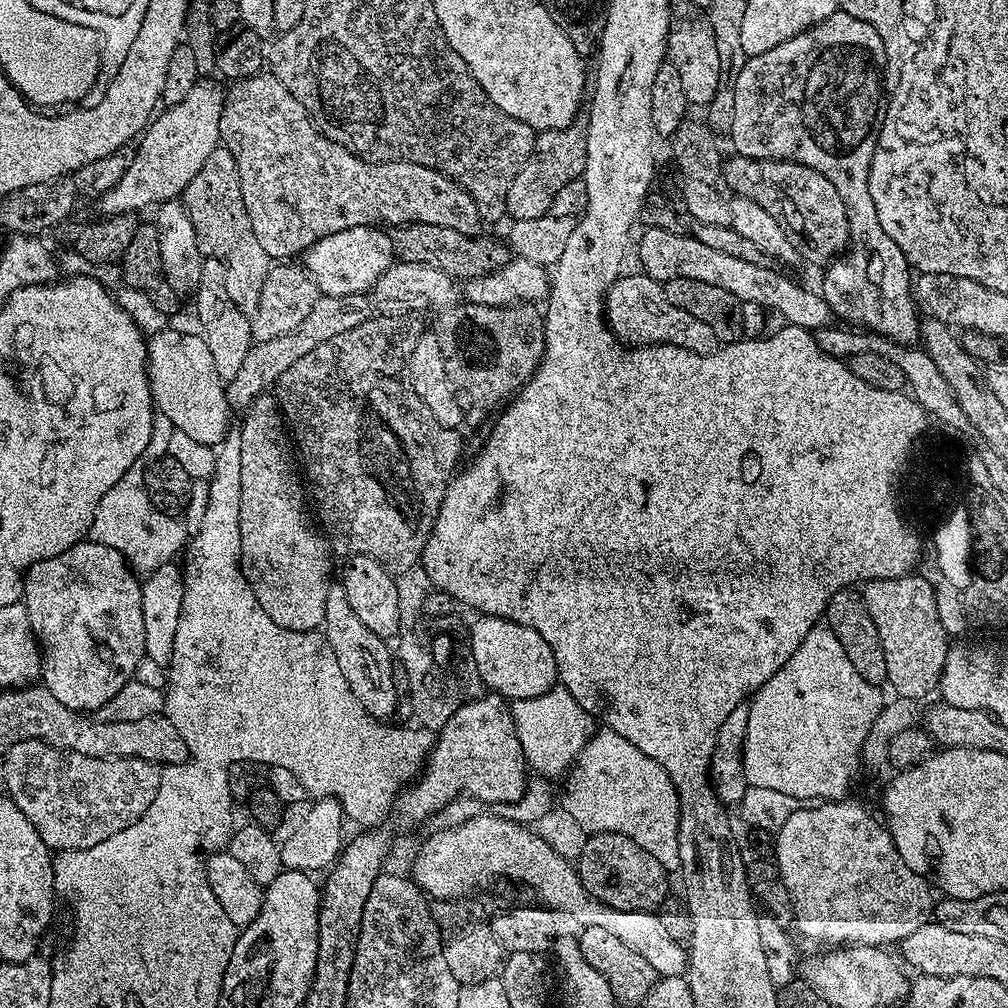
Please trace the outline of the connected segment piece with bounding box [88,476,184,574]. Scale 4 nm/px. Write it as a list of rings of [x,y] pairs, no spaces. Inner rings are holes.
[[[124,476],[114,482],[114,486],[110,486],[96,504],[88,536],[102,546],[118,550],[137,573],[153,572],[158,566],[175,561],[184,544],[183,526],[159,510],[164,511],[153,500],[144,500],[144,492],[140,492],[140,480],[136,480],[136,476]]]

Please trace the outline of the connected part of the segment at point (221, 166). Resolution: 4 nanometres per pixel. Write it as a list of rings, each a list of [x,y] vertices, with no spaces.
[[[218,146],[214,154],[206,158],[202,170],[190,178],[182,193],[182,203],[186,214],[190,214],[190,222],[194,222],[201,249],[211,259],[221,261],[224,265],[222,283],[230,302],[234,302],[238,310],[251,318],[254,310],[258,310],[258,297],[262,294],[262,282],[266,282],[270,258],[266,250],[262,250],[254,234],[254,226],[250,226],[250,218],[242,202],[238,166],[228,148]]]

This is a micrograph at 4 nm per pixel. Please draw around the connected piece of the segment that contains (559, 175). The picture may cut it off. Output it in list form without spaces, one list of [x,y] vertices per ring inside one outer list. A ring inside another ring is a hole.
[[[573,122],[565,128],[551,128],[537,135],[530,158],[525,162],[524,168],[518,170],[506,194],[507,215],[512,220],[548,216],[554,194],[558,194],[558,190],[562,190],[566,182],[574,182],[583,177],[586,166],[586,137],[588,129],[580,122]]]

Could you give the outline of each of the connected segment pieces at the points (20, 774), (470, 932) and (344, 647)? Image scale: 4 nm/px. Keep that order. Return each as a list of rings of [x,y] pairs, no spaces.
[[[19,740],[2,760],[3,791],[30,818],[46,847],[57,853],[98,846],[110,834],[126,830],[154,802],[162,771],[159,764],[129,756],[69,758],[42,740]]]
[[[476,898],[432,900],[430,907],[438,926],[442,954],[446,954],[446,966],[450,966],[450,974],[457,982],[463,986],[493,979],[501,971],[506,953],[498,938],[494,938],[489,909],[484,909]]]
[[[343,583],[331,585],[326,594],[326,614],[322,625],[322,635],[328,639],[328,644],[334,650],[334,658],[338,658],[338,667],[342,670],[346,683],[358,702],[362,702],[362,710],[366,710],[378,721],[384,722],[396,712],[398,693],[394,684],[392,663],[394,652],[388,649],[389,645],[374,630],[358,619],[350,602],[346,598]]]

